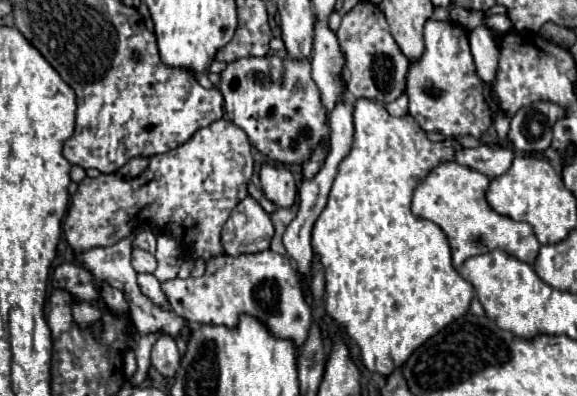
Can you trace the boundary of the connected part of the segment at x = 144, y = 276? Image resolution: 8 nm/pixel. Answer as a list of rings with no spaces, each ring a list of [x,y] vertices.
[[[139,273],[137,275],[137,283],[141,287],[141,291],[151,297],[155,303],[161,303],[161,305],[167,305],[165,303],[165,295],[161,291],[161,283],[157,281],[157,277],[153,273]]]

